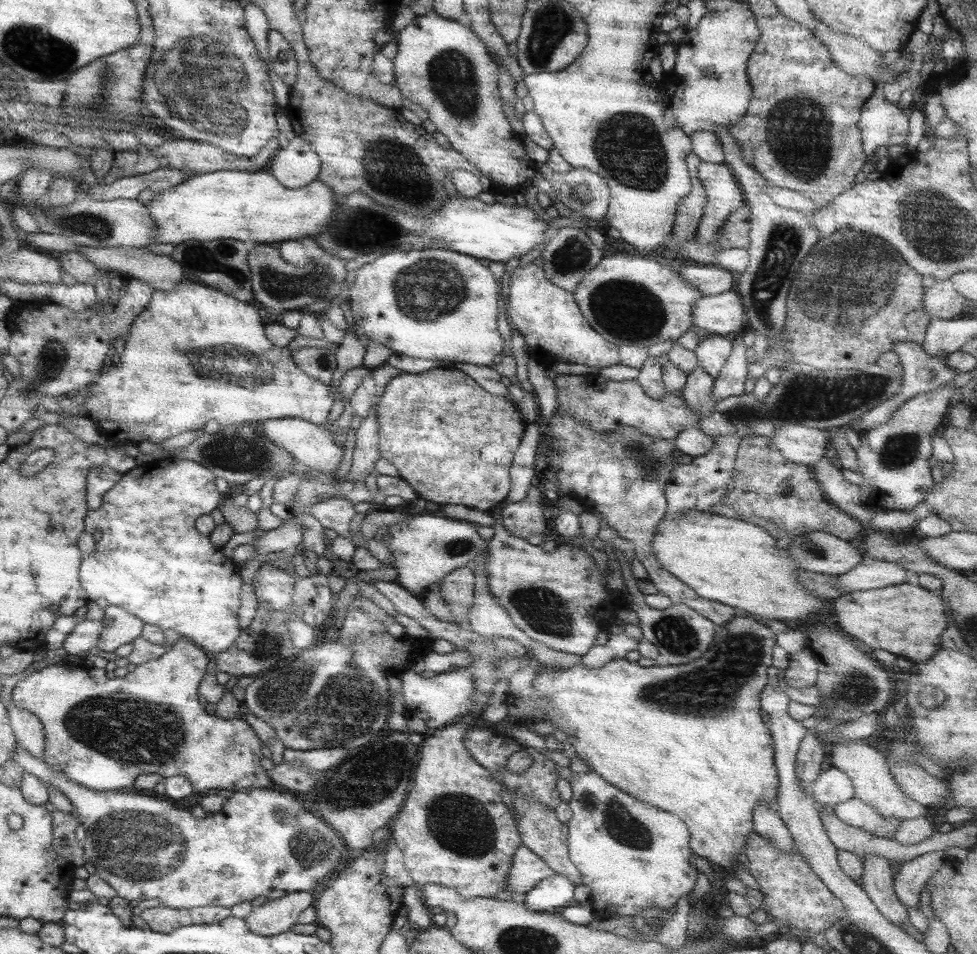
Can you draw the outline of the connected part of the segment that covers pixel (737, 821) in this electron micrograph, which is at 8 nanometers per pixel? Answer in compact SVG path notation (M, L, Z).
M734 617L726 626L715 628L713 641L708 650L701 658L682 664L680 666L650 666L644 668L638 663L630 663L626 659L614 659L602 667L584 667L582 664L574 665L568 670L544 670L542 669L532 681L534 690L543 699L548 700L546 709L536 708L529 702L524 702L518 697L509 694L510 716L513 720L521 723L534 723L540 721L551 722L558 730L566 733L568 743L576 749L576 754L590 770L599 774L606 782L618 787L618 790L636 798L638 801L665 810L680 820L688 827L690 835L689 845L694 856L700 856L710 863L724 866L724 868L736 869L739 864L738 855L745 852L747 847L747 835L753 832L753 812L756 805L764 803L775 809L779 780L777 768L774 762L774 751L772 748L772 737L768 724L760 717L761 706L759 705L759 694L768 685L766 669L772 666L772 650L776 646L775 634L769 626L758 624L755 617Z

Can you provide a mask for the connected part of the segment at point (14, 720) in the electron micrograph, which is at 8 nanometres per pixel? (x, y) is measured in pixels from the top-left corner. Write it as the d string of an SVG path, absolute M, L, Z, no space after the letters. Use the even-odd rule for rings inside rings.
M14 704L6 706L11 729L16 737L18 746L34 755L34 758L43 759L45 755L45 728L40 719L27 710L22 710Z

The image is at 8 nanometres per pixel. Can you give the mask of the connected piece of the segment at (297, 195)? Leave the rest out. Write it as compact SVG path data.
M220 170L186 178L176 187L156 193L147 209L155 222L156 244L180 244L186 240L254 240L282 242L315 238L335 218L334 192L314 181L302 188L285 188L269 172Z

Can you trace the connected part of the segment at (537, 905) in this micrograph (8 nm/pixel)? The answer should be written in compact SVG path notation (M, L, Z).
M554 873L550 878L541 880L520 900L528 910L555 912L573 903L575 887L568 878Z

